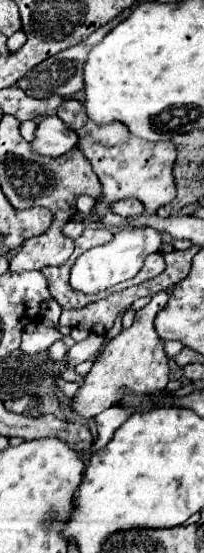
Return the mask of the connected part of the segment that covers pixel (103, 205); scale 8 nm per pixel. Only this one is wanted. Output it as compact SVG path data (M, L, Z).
M65 100L57 108L57 116L71 128L77 136L77 148L85 154L91 162L99 182L101 182L101 196L95 200L93 214L101 216L101 224L115 226L115 214L111 212L111 204L123 198L137 198L143 202L147 214L155 214L161 206L169 204L175 198L175 184L173 184L173 164L177 158L177 148L173 142L143 142L133 138L127 128L119 122L109 122L105 126L91 122L83 104L79 100Z

